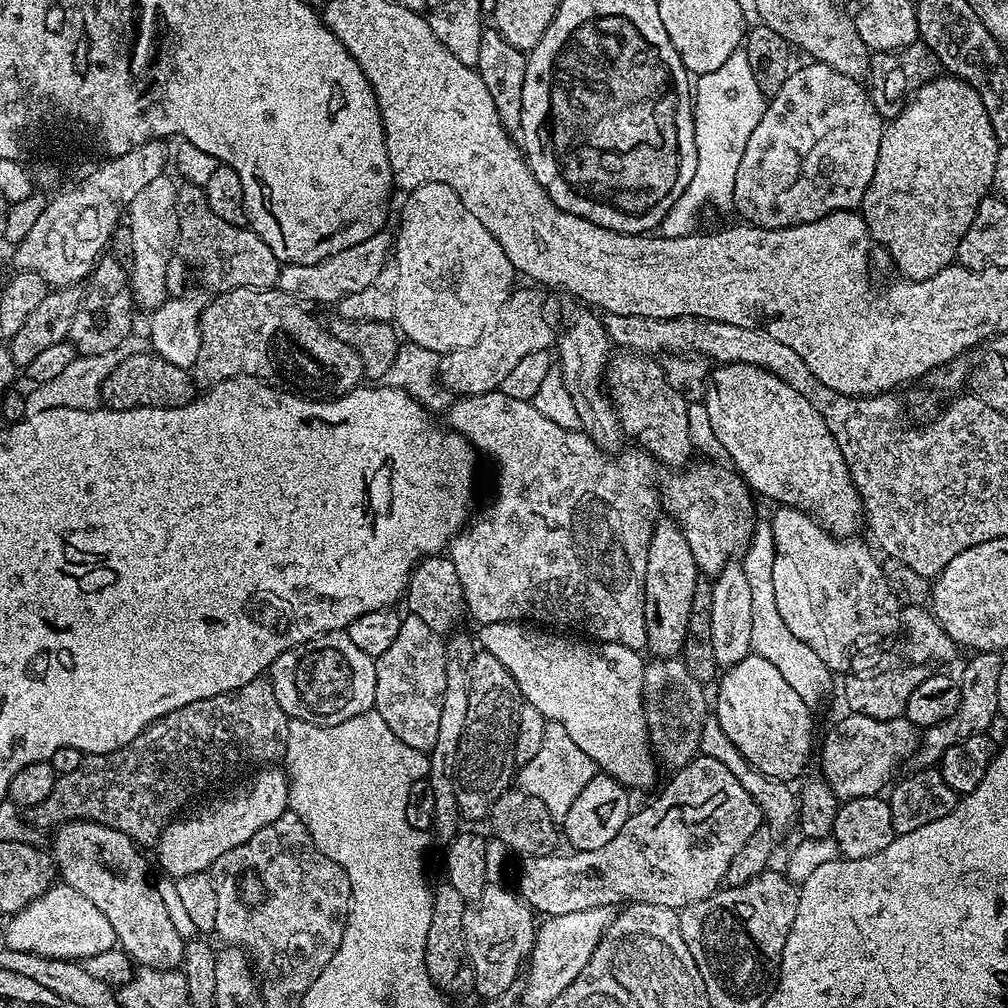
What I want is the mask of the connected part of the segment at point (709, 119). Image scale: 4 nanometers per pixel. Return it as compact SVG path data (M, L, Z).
M744 50L730 54L714 73L695 77L692 114L696 143L694 178L690 178L690 186L682 190L678 202L674 202L674 206L670 206L664 215L658 229L659 235L670 238L689 235L697 227L696 219L707 204L717 204L720 208L732 204L738 162L742 162L742 154L746 154L746 142L750 142L754 126L762 122L765 103L766 97L758 90L757 80L754 79Z

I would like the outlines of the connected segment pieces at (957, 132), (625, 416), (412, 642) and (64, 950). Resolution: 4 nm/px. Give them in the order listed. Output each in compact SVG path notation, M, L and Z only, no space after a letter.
M947 74L923 84L900 113L885 123L882 142L878 146L878 166L874 166L874 178L870 178L868 188L908 188L908 192L916 188L916 196L908 196L908 212L884 212L884 208L880 208L876 216L932 216L932 220L900 224L900 232L896 232L896 236L892 236L892 228L896 228L896 224L888 224L888 240L920 240L920 248L916 248L916 244L891 244L888 247L889 253L900 252L900 261L894 268L901 277L925 280L955 261L962 234L966 234L970 222L974 222L974 214L982 198L989 195L992 188L1000 146L994 126L990 126L990 114L986 114L986 106L982 106L982 98L974 94L966 81Z
M620 350L617 353L614 363L605 369L605 381L623 435L636 438L635 443L664 466L672 470L685 467L691 461L692 454L689 401L676 387L670 385L659 361L656 363L653 357L631 350Z
M408 614L401 619L400 629L398 630L398 638L394 638L393 644L385 650L383 654L375 657L376 662L376 707L374 709L378 714L382 714L382 722L386 722L386 726L390 726L390 730L394 730L394 734L398 734L398 738L402 742L406 742L406 746L414 746L414 750L425 754L432 751L434 742L438 738L439 715L442 714L442 697L446 690L446 660L443 635L434 630L430 630L430 626L426 626L426 622L422 622L422 618Z
M63 882L53 883L22 911L11 913L9 920L12 921L4 932L3 943L14 950L83 962L88 956L114 947L112 927L106 922L106 914L102 914L90 898L82 898L78 890Z

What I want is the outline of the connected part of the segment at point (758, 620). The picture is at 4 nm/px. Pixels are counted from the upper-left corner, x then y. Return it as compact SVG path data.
M757 519L752 525L752 537L742 556L742 563L746 570L746 578L750 582L750 602L754 608L754 630L752 631L752 652L766 658L773 666L778 666L782 678L798 690L798 698L810 706L816 706L820 695L831 686L834 680L833 673L829 672L826 662L806 646L786 626L782 614L778 614L778 606L774 606L774 534L772 533L771 519Z

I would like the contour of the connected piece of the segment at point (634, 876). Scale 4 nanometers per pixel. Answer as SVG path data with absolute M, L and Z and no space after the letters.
M696 755L686 766L671 773L672 781L649 802L629 815L628 821L598 850L569 851L569 856L530 856L520 868L518 895L533 913L541 917L574 914L578 910L612 908L621 902L628 904L653 904L677 910L710 898L724 884L726 866L730 858L746 846L750 834L762 827L760 808L746 794L742 782L722 766L722 762L709 756Z

